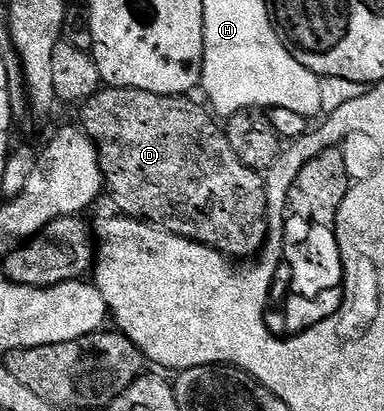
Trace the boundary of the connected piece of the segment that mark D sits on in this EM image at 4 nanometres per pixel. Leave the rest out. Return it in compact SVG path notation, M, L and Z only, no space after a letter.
M110 86L100 87L98 92L94 92L88 100L83 101L81 107L78 109L79 112L79 120L78 123L81 125L84 132L87 133L88 138L95 143L95 149L99 152L99 165L103 170L103 183L109 189L109 196L111 192L111 200L116 204L118 211L122 213L124 216L130 216L132 220L146 220L149 224L156 224L158 228L163 228L167 232L172 232L173 234L177 234L181 238L185 238L186 240L192 240L193 242L197 242L198 244L204 244L205 246L209 246L210 248L215 248L218 252L223 253L224 256L230 256L232 258L255 258L260 255L264 251L265 245L268 243L269 237L267 237L267 227L269 227L269 221L267 219L267 186L262 176L256 169L247 168L239 159L237 158L237 154L233 154L233 146L229 146L229 142L227 141L226 131L222 127L219 128L215 125L216 117L212 115L210 111L202 103L198 104L197 101L191 100L195 98L188 98L187 96L158 96L157 94L153 94L152 92L146 92L145 90L137 90L136 88L113 88Z

